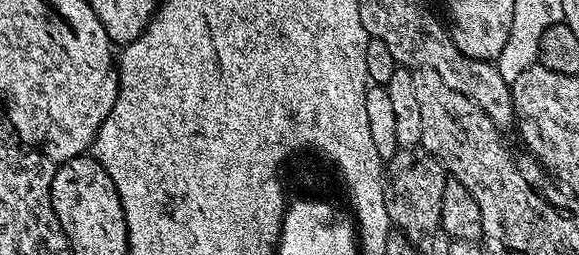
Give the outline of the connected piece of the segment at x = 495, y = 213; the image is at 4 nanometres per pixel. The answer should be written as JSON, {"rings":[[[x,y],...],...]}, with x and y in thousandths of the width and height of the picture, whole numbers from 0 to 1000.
{"rings":[[[722,255],[713,275],[717,314],[717,380],[724,408],[724,443],[731,471],[731,533],[727,537],[725,584],[739,604],[750,604],[769,647],[770,671],[781,694],[793,706],[827,800],[831,831],[831,918],[838,922],[848,902],[851,918],[845,933],[865,933],[865,902],[905,886],[914,859],[914,753],[921,729],[907,710],[903,686],[886,655],[872,596],[872,557],[865,545],[867,514],[846,471],[826,416],[807,376],[786,361],[779,329],[758,298],[758,282],[743,259]]]}

